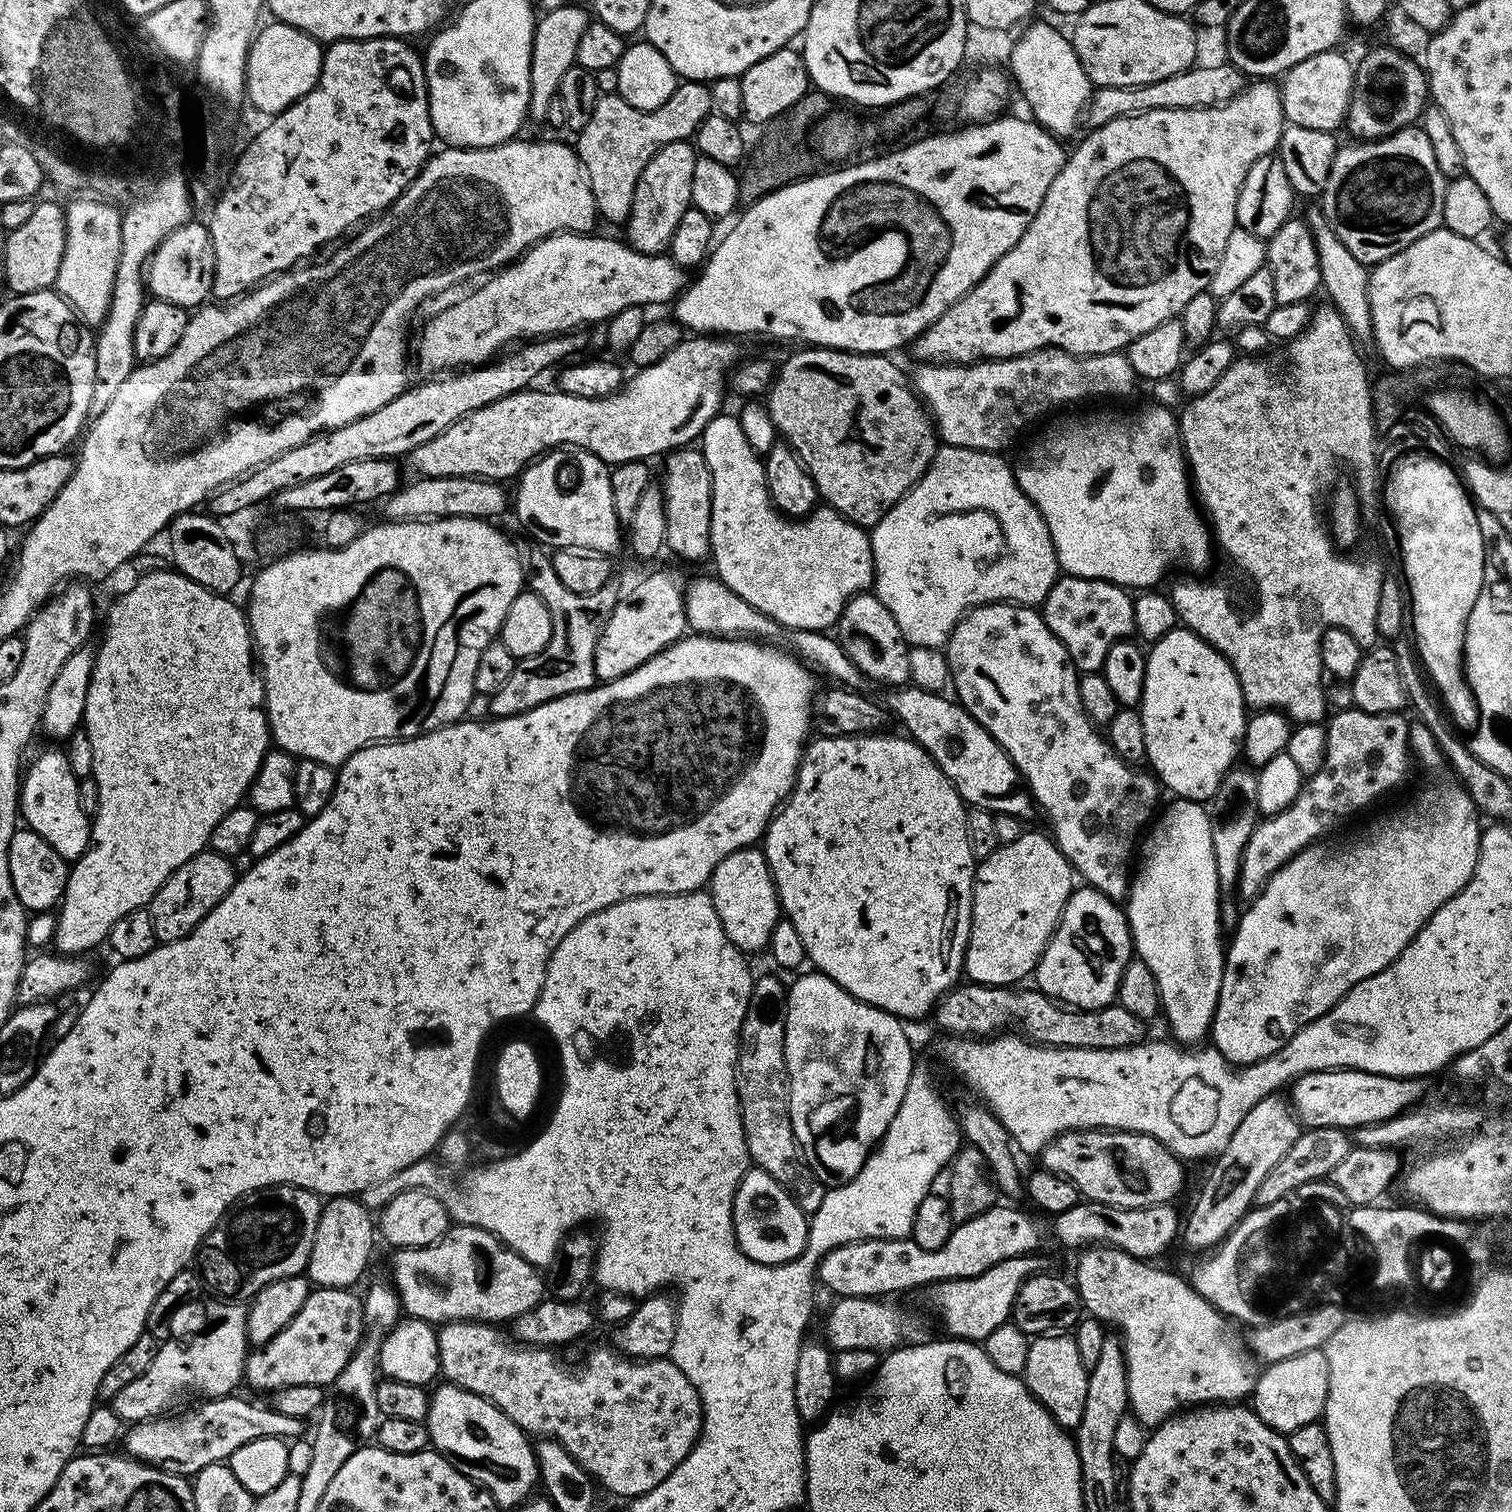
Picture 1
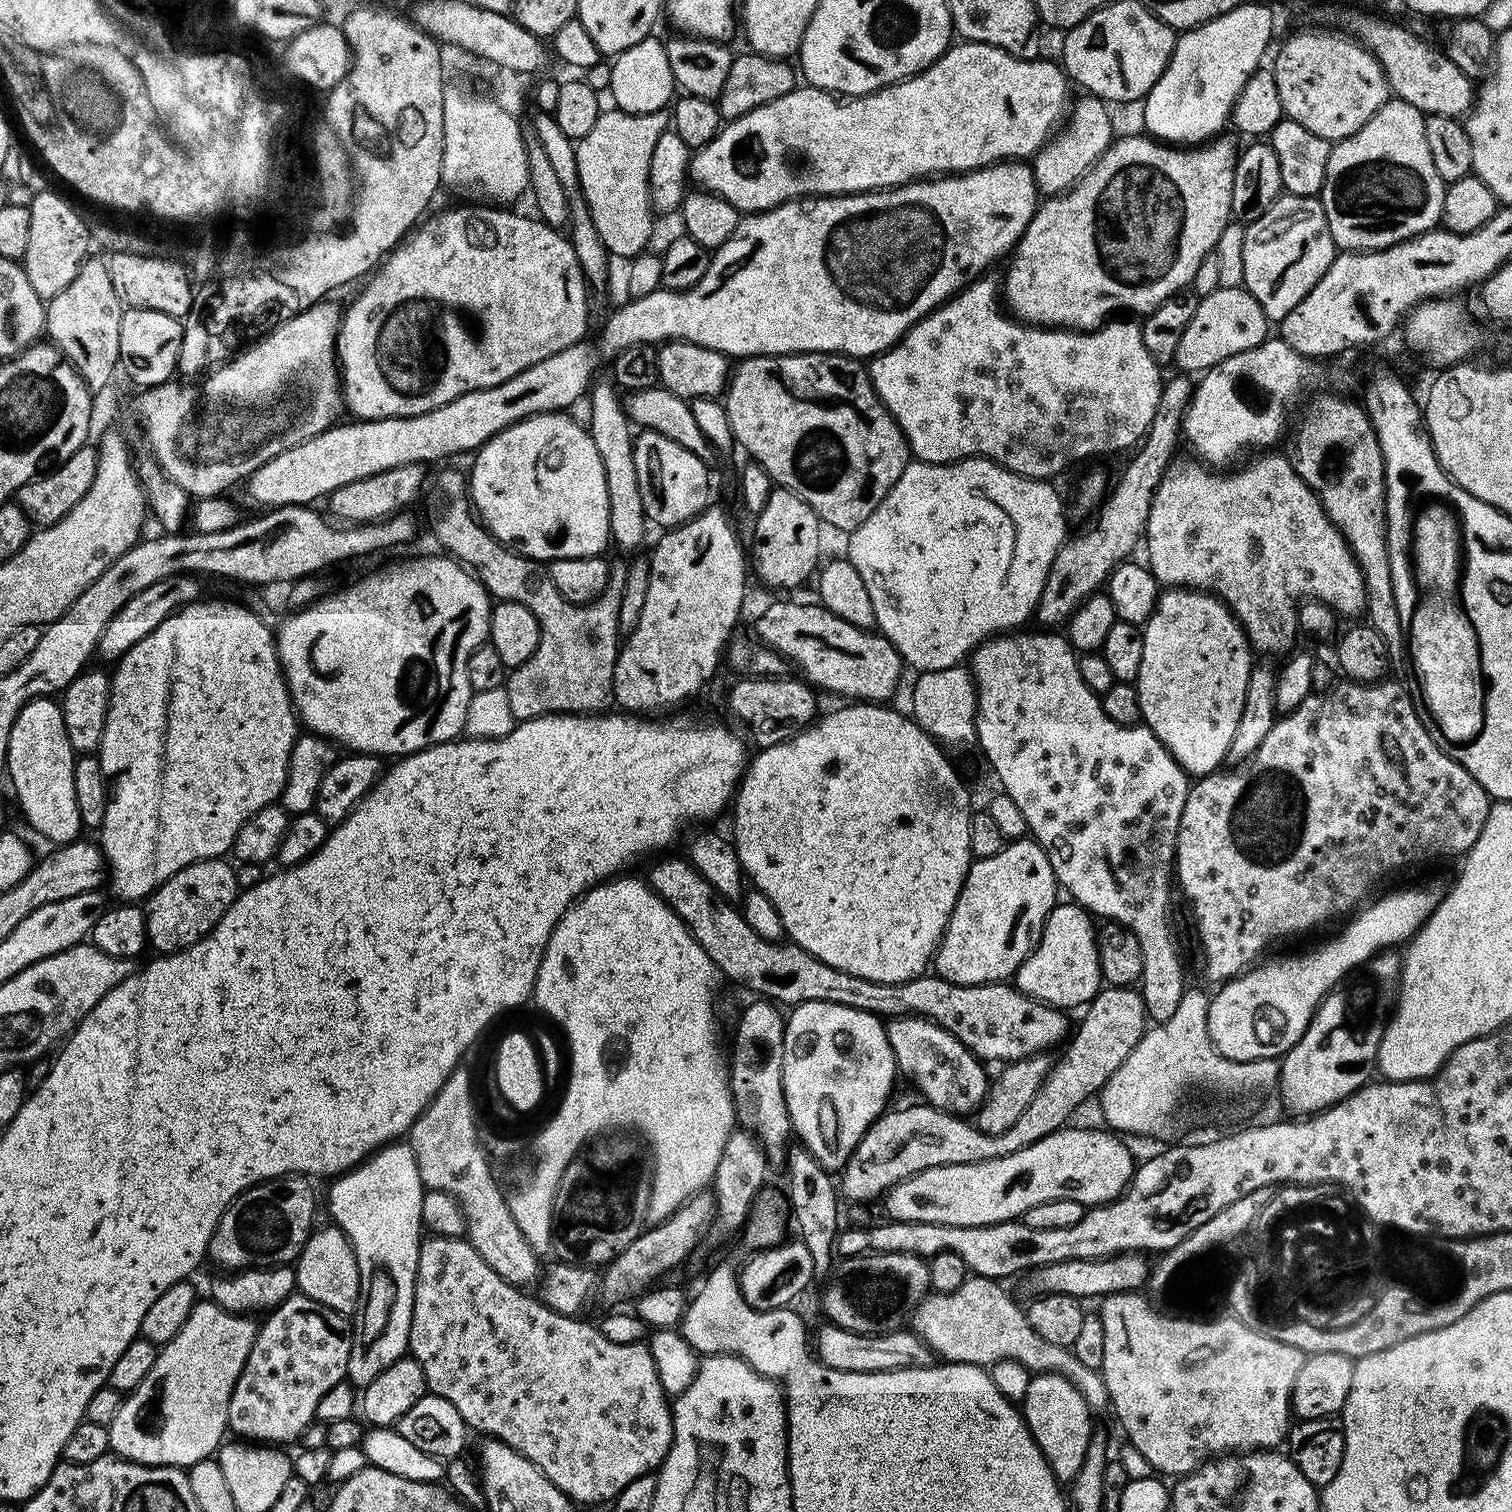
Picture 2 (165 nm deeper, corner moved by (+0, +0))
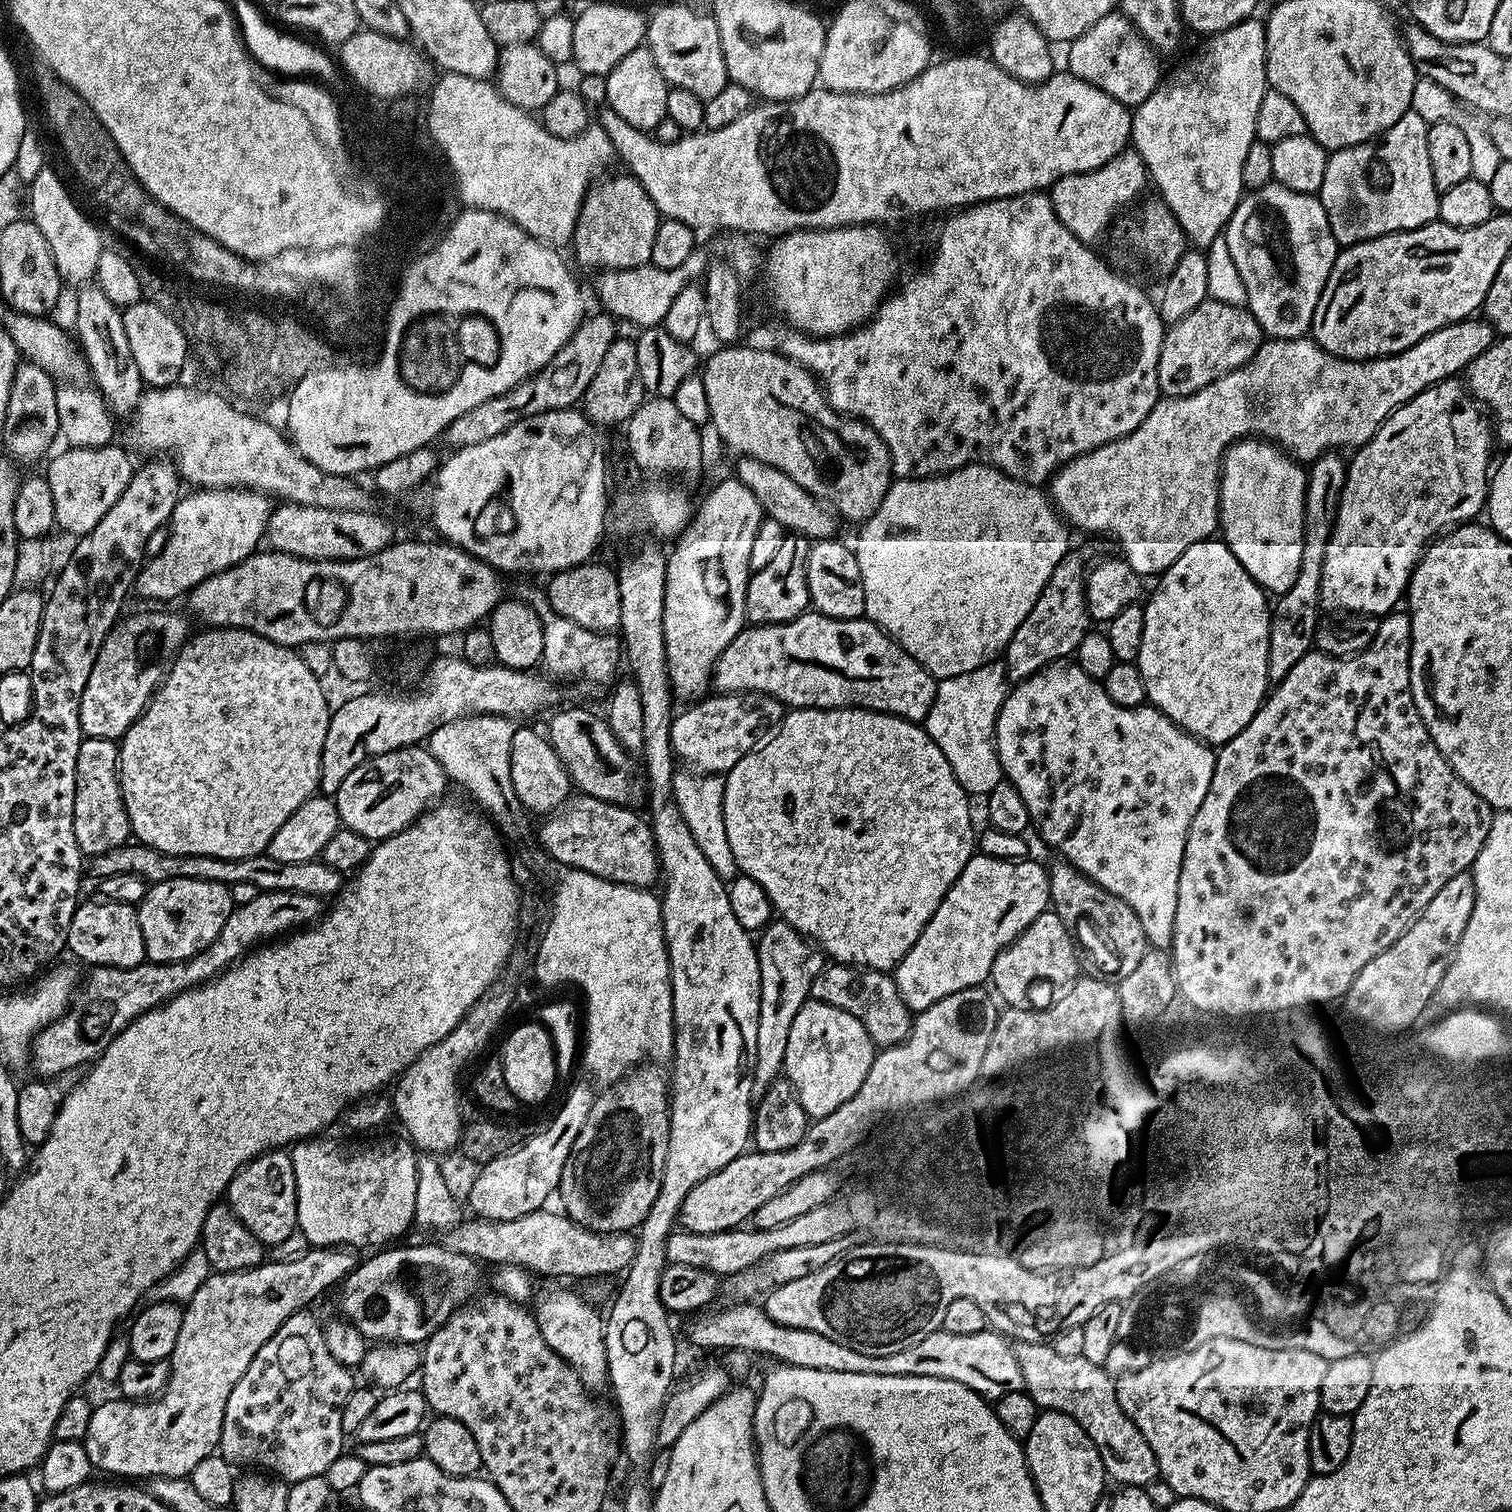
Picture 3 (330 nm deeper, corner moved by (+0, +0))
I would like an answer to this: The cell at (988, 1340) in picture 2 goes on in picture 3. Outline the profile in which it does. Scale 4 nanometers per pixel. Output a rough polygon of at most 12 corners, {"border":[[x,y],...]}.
{"border":[[1051,1343],[1015,1345],[1024,1388],[1070,1414],[1120,1486],[1159,1477],[1113,1377]]}

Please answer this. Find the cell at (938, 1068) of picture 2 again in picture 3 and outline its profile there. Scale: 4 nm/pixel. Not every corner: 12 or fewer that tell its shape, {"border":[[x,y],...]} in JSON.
{"border":[[829,963],[810,996],[858,1018],[873,1045],[902,1043],[912,1009],[877,968]]}

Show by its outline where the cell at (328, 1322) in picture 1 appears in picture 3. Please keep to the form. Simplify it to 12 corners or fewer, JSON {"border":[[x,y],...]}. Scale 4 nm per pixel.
{"border":[[301,1310],[254,1354],[219,1455],[288,1484],[345,1455],[353,1373]]}

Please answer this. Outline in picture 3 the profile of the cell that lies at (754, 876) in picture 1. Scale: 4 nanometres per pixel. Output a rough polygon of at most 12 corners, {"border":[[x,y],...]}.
{"border":[[552,716],[546,739],[581,793],[639,805],[645,789],[607,719]]}

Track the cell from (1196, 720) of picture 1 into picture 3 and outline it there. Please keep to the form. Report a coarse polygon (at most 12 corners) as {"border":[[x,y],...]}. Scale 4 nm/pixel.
{"border":[[1220,538],[1143,605],[1147,703],[1223,746],[1270,691],[1269,597]]}

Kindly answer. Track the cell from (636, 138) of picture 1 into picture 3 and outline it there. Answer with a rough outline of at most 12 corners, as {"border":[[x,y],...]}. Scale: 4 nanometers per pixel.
{"border":[[630,174],[597,179],[570,244],[588,268],[651,261],[662,217]]}

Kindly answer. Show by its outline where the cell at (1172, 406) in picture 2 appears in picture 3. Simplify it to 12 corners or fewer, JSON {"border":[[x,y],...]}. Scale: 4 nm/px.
{"border":[[1058,562],[1002,653],[1009,681],[1075,653],[1086,563]]}

